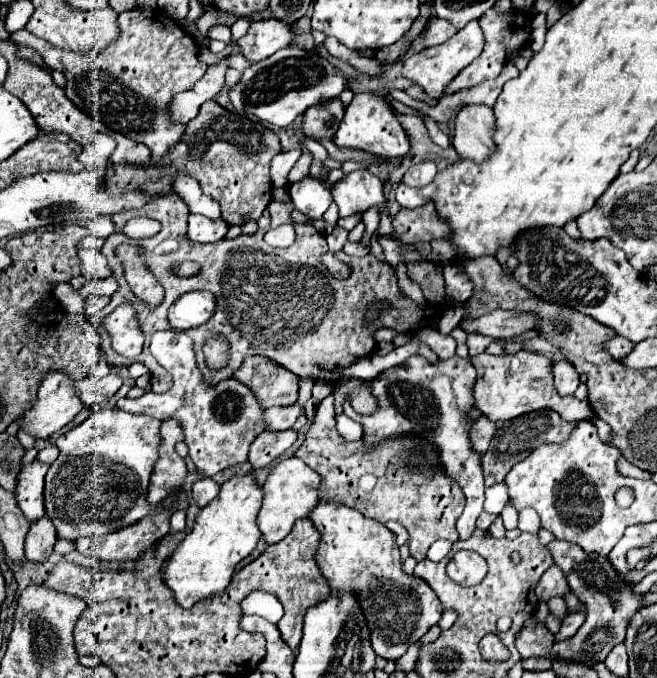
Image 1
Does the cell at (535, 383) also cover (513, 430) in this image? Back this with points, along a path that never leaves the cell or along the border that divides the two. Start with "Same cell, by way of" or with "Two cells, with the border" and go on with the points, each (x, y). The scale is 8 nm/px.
Two cells, with the border (505, 421), (530, 414), (531, 412), (553, 411), (557, 412), (563, 420), (575, 421), (576, 423)

